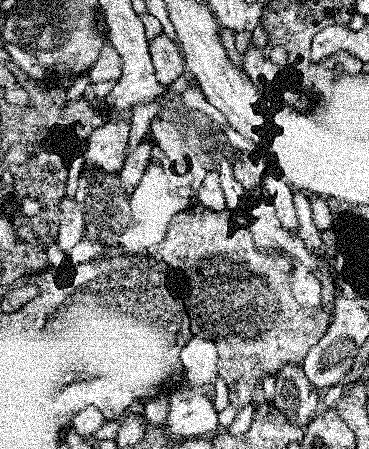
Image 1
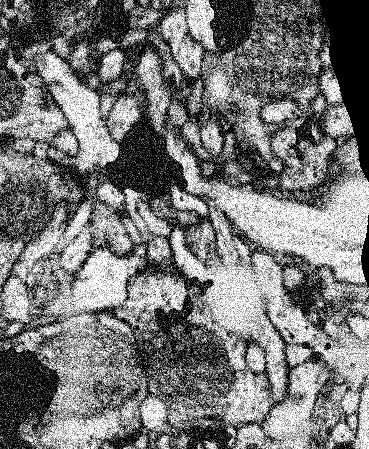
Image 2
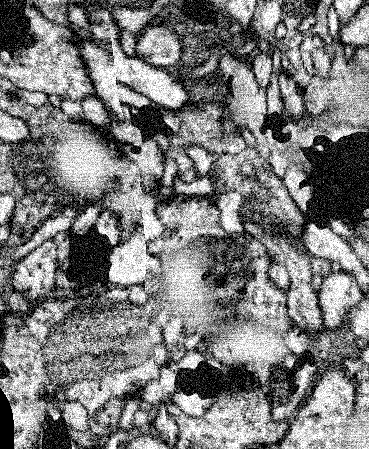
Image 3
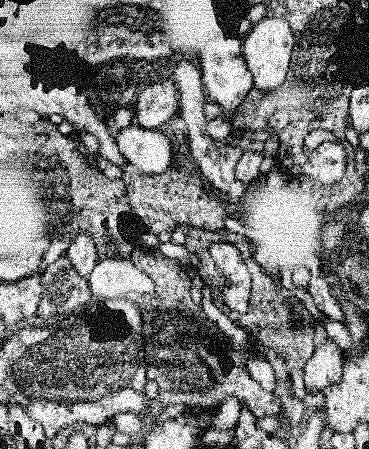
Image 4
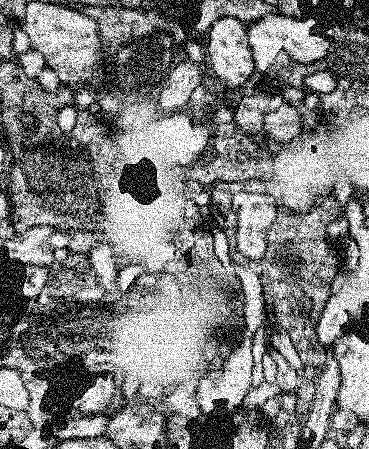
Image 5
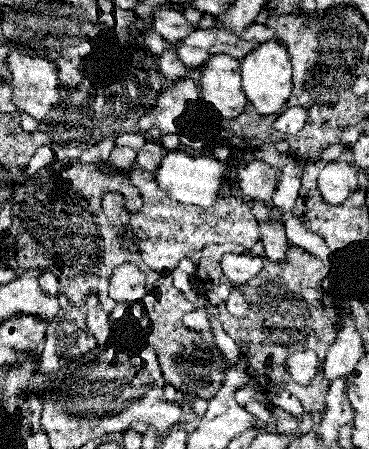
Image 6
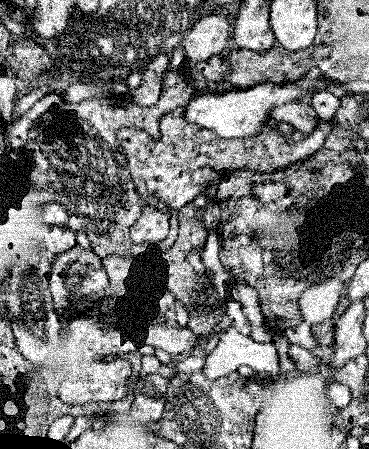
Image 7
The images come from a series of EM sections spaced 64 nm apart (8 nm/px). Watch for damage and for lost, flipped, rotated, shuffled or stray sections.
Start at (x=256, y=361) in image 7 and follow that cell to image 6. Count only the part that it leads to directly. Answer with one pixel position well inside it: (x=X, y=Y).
(x=224, y=419)

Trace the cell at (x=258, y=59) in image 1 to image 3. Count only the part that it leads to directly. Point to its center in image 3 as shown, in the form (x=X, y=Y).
(x=263, y=66)

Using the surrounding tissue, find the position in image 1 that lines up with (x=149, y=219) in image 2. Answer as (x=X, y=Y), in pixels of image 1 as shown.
(x=201, y=156)

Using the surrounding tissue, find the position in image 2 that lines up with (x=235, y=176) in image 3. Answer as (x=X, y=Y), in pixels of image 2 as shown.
(x=198, y=250)

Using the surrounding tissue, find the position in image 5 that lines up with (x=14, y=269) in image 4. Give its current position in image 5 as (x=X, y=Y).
(x=25, y=247)

